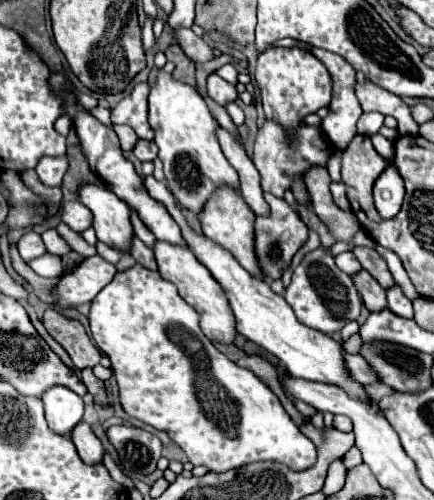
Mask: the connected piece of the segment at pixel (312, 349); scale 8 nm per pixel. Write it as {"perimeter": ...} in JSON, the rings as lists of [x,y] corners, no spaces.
{"perimeter":[[[147,176],[145,178],[145,188],[151,194],[151,198],[161,200],[165,204],[169,214],[181,226],[183,238],[189,244],[189,248],[193,250],[193,254],[199,258],[199,262],[203,262],[209,268],[213,278],[223,286],[229,302],[231,302],[231,310],[233,310],[233,314],[237,318],[239,334],[243,334],[247,340],[261,346],[265,352],[273,354],[289,370],[291,376],[305,378],[305,380],[311,380],[311,382],[335,384],[341,390],[345,390],[347,394],[351,394],[351,398],[361,400],[361,402],[369,402],[369,404],[379,408],[379,404],[367,394],[365,386],[361,382],[353,380],[353,376],[351,376],[351,372],[349,372],[349,368],[345,364],[345,358],[343,358],[343,344],[341,342],[333,340],[331,336],[327,336],[327,334],[323,334],[319,330],[303,326],[295,318],[295,312],[291,310],[287,300],[281,294],[275,294],[265,280],[253,278],[243,266],[239,266],[239,262],[235,262],[235,258],[231,254],[227,254],[227,250],[223,250],[215,242],[207,240],[205,236],[197,236],[189,228],[189,224],[187,224],[185,216],[181,214],[181,210],[177,208],[175,198],[169,192],[169,188],[165,186],[165,182],[159,182],[153,176]]]}

